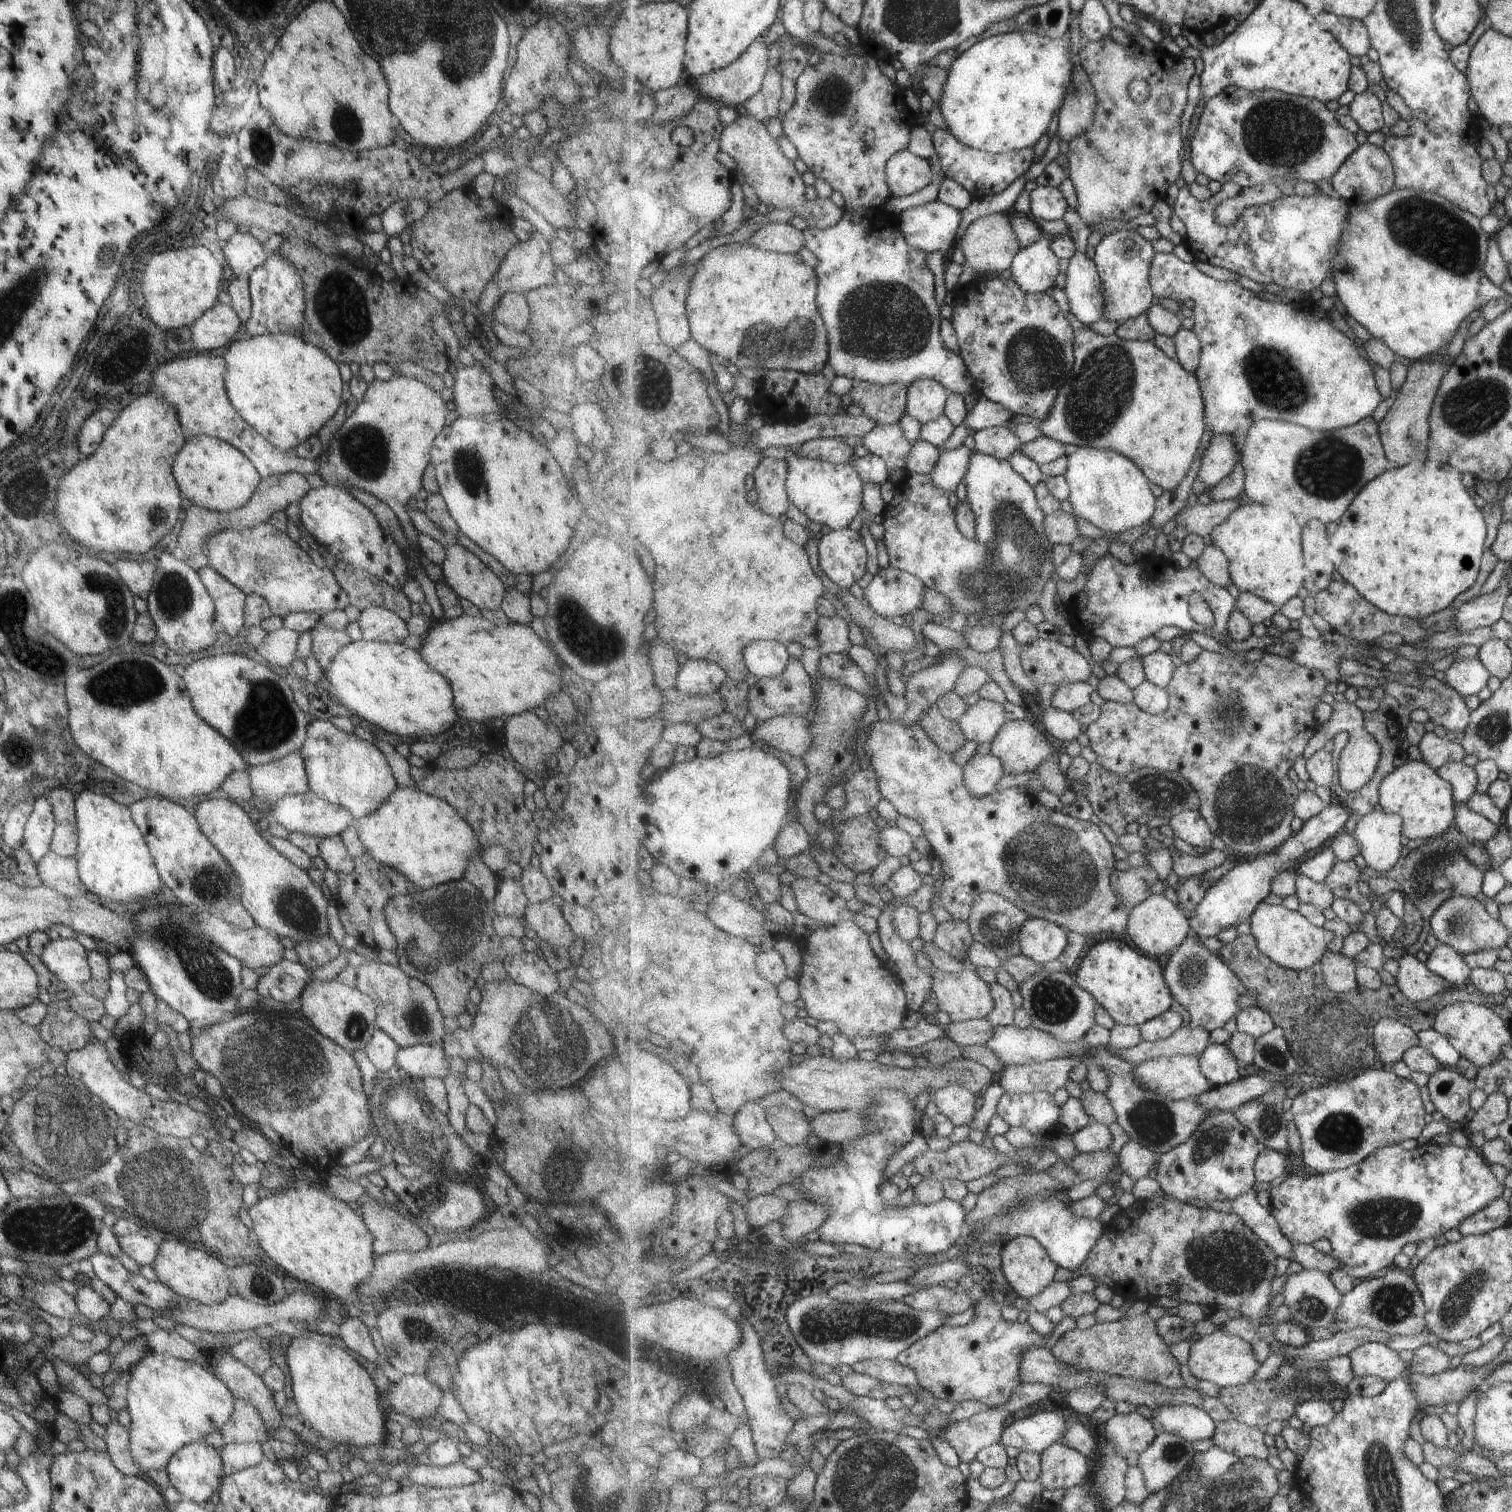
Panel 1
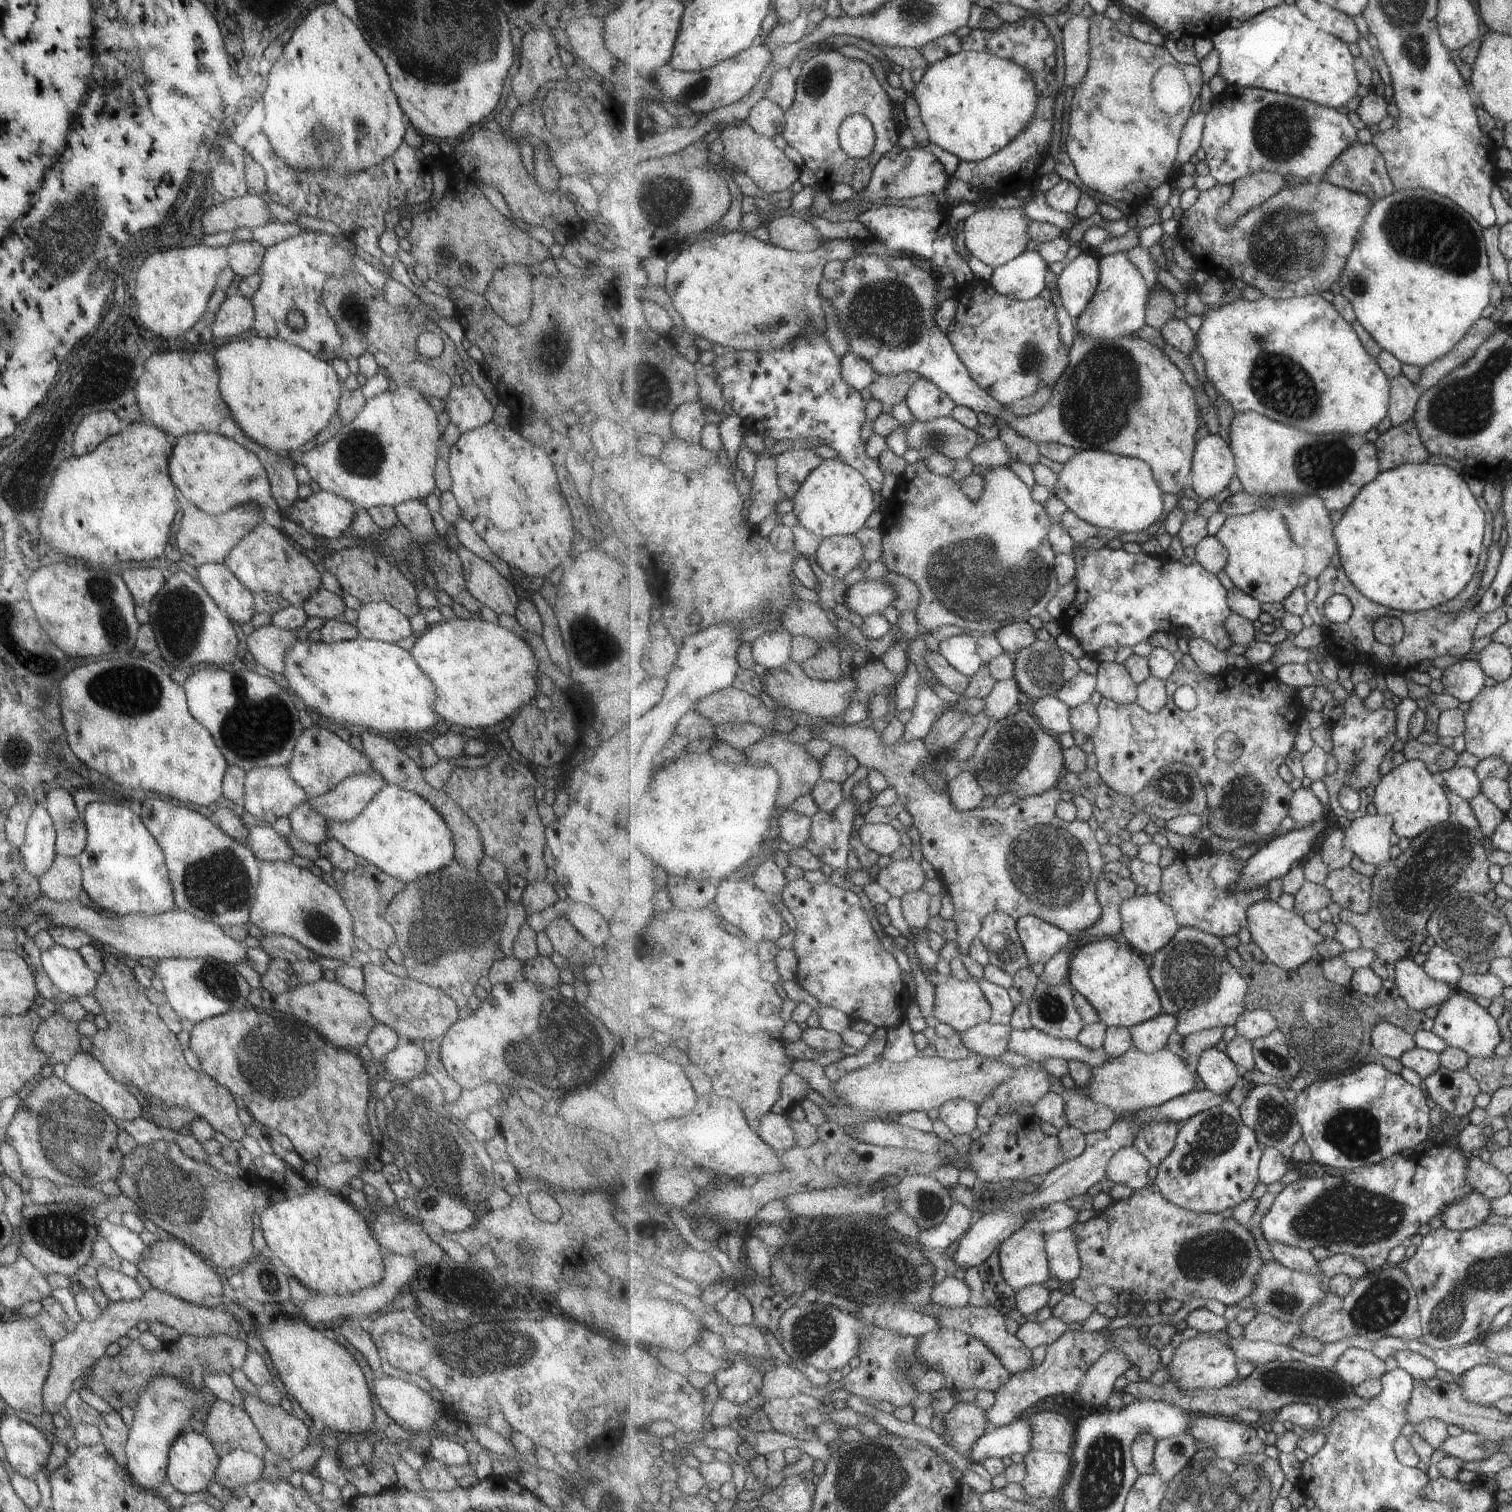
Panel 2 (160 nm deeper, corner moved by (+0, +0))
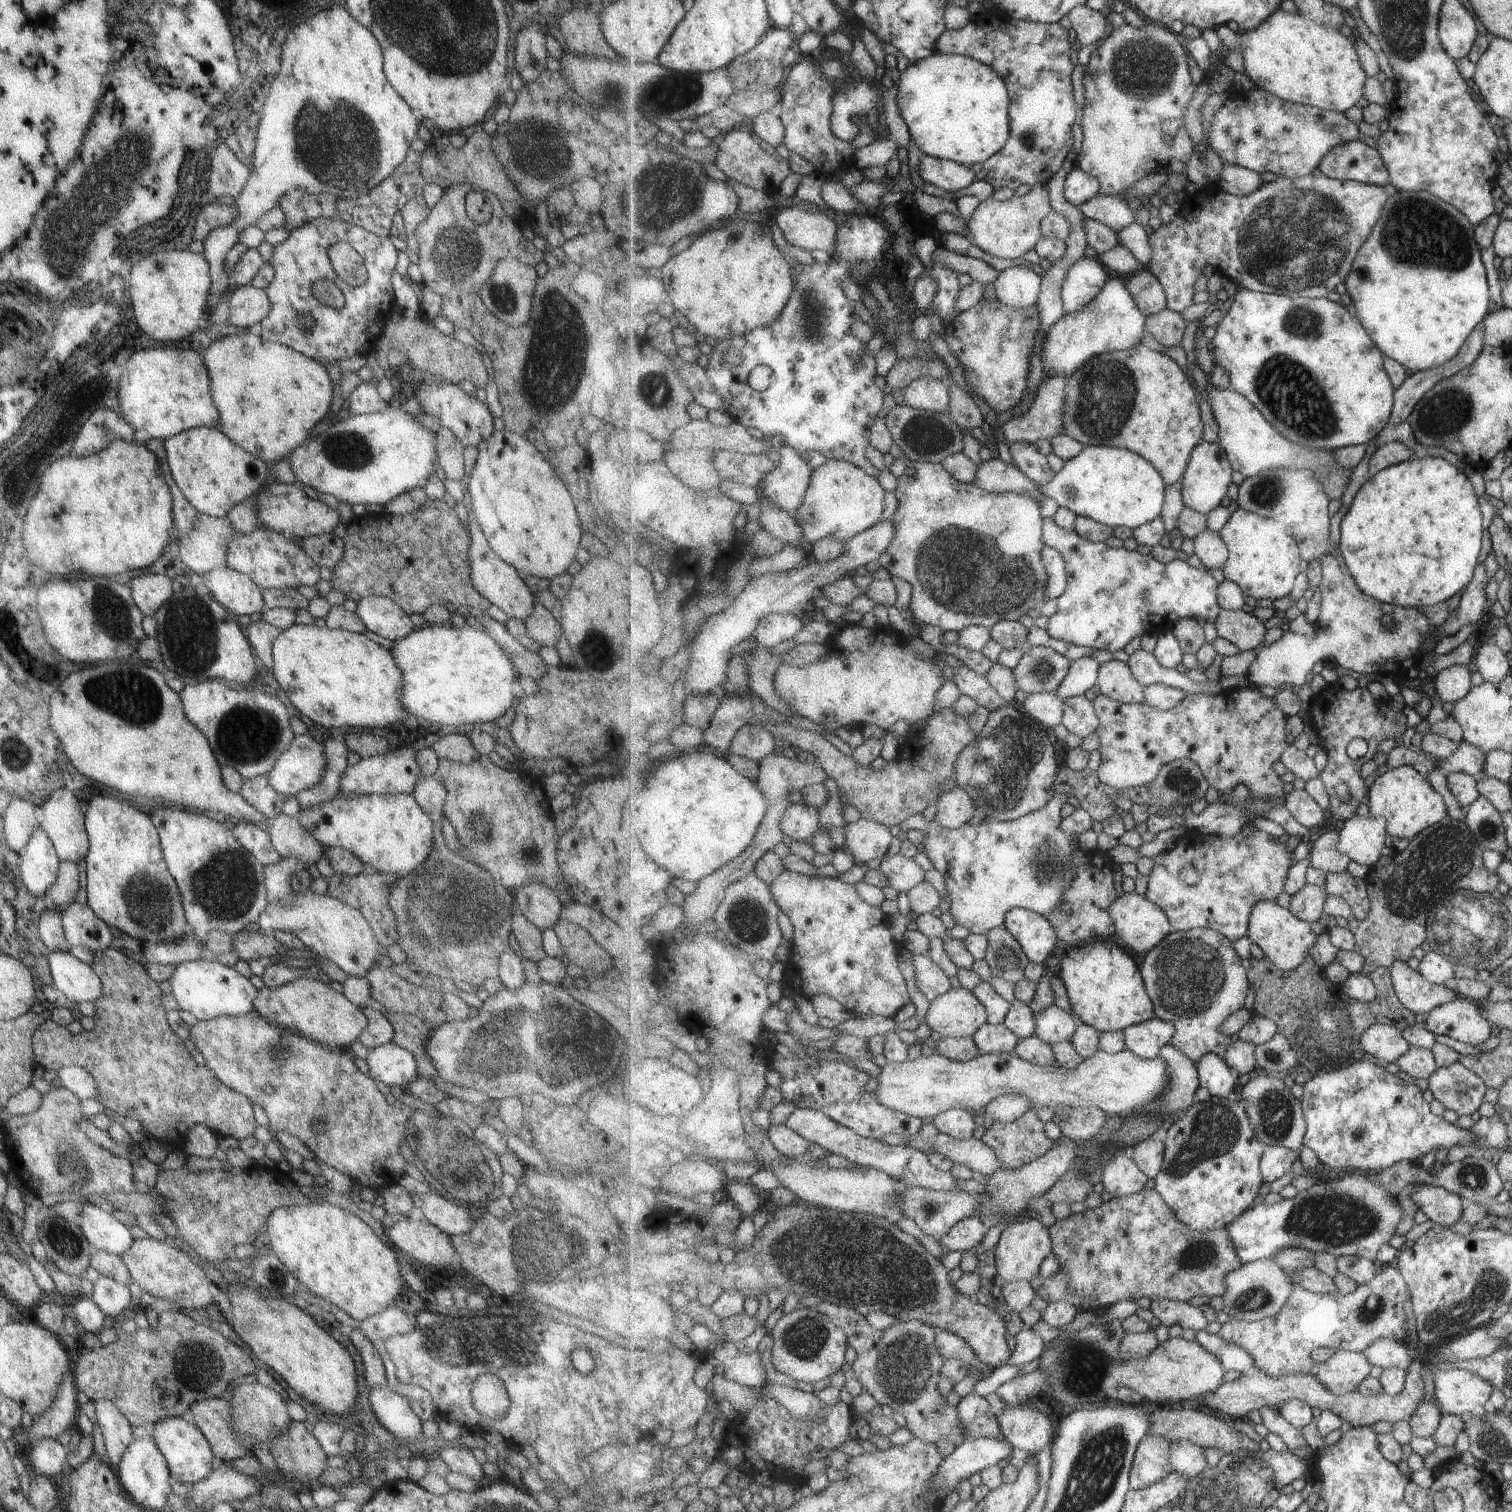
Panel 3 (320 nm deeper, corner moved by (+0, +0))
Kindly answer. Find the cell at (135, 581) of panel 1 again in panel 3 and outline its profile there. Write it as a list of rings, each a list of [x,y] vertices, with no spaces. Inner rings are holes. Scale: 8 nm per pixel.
[[[143,573],[127,582],[132,601],[144,617],[152,617],[170,599],[170,581],[159,573]]]

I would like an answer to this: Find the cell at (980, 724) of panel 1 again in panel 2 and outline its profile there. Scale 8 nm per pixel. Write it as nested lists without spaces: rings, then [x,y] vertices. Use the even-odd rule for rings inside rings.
[[[1015,677],[1009,680],[996,681],[993,690],[985,698],[984,714],[990,723],[1006,719],[1015,704],[1019,705],[1019,694],[1022,690]]]

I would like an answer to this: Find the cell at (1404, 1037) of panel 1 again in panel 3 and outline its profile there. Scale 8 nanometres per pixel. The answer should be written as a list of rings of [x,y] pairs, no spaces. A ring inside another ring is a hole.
[[[1379,1023],[1370,1026],[1364,1032],[1360,1047],[1367,1054],[1391,1064],[1391,1062],[1396,1063],[1401,1056],[1409,1052],[1412,1044],[1403,1036],[1399,1028]]]

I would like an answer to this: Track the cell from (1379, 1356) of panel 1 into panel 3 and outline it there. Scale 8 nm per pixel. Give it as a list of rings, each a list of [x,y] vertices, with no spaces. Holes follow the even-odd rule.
[[[1339,1349],[1317,1368],[1315,1375],[1319,1382],[1333,1394],[1341,1396],[1357,1391],[1363,1380],[1369,1377],[1373,1365],[1365,1353]]]

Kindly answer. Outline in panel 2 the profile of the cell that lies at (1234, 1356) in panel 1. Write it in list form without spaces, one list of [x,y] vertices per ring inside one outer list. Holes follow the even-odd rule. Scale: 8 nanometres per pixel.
[[[1198,1335],[1183,1341],[1174,1351],[1171,1365],[1168,1367],[1174,1378],[1173,1387],[1184,1390],[1221,1389],[1239,1378],[1240,1359],[1235,1356],[1231,1346],[1220,1335]]]

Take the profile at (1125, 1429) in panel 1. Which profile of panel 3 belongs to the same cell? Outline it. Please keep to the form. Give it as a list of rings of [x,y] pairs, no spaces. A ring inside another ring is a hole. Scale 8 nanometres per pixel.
[[[1147,1435],[1138,1444],[1130,1472],[1130,1488],[1134,1491],[1153,1486],[1174,1470],[1170,1461],[1169,1439]]]

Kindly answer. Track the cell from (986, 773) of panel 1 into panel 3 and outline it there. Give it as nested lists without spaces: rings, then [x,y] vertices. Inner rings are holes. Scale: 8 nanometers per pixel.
[[[959,786],[942,794],[938,800],[937,812],[933,820],[944,829],[958,829],[967,824],[978,810],[969,793]]]

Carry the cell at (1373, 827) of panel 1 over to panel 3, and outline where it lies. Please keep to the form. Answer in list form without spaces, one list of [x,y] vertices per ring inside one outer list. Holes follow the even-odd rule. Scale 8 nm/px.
[[[1360,815],[1344,821],[1340,833],[1338,849],[1352,861],[1363,866],[1375,866],[1382,859],[1383,848],[1387,844],[1388,820]]]

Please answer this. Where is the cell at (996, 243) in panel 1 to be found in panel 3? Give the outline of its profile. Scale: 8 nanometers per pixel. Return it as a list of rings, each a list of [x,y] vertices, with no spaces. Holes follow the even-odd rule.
[[[1039,183],[1023,196],[1013,196],[1006,201],[990,197],[985,199],[967,220],[967,224],[974,244],[985,253],[1005,259],[1021,258],[1023,254],[1033,250],[1044,237],[1042,220],[1051,210],[1051,194],[1047,183]]]

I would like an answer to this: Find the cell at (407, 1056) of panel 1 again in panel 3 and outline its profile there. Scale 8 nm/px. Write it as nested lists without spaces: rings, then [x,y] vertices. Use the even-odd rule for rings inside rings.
[[[391,1042],[372,1048],[364,1059],[369,1076],[375,1082],[381,1082],[388,1087],[399,1086],[404,1089],[406,1084],[417,1076],[413,1055]]]

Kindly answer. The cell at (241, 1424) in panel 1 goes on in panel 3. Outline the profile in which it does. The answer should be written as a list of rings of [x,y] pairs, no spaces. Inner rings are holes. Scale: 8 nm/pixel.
[[[221,1396],[201,1399],[192,1402],[188,1408],[193,1424],[208,1442],[215,1462],[226,1462],[246,1454],[246,1449],[232,1434],[227,1399]]]

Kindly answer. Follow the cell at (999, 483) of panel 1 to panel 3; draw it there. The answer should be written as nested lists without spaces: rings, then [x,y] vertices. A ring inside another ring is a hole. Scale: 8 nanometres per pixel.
[[[906,461],[904,473],[897,479],[897,487],[894,490],[898,499],[898,506],[892,519],[898,526],[898,536],[895,537],[888,551],[881,556],[879,562],[891,576],[897,576],[909,582],[913,588],[909,609],[912,611],[914,621],[917,624],[932,624],[942,630],[955,630],[960,632],[967,627],[981,625],[990,629],[999,621],[1018,621],[1023,614],[1029,614],[1031,608],[1039,609],[1049,600],[1046,598],[1046,584],[1049,580],[1045,565],[1043,564],[1042,550],[1044,549],[1044,522],[1041,516],[1039,501],[1027,495],[1017,493],[990,493],[979,485],[967,484],[955,480],[954,476],[943,466],[943,463],[930,463],[927,461]]]

